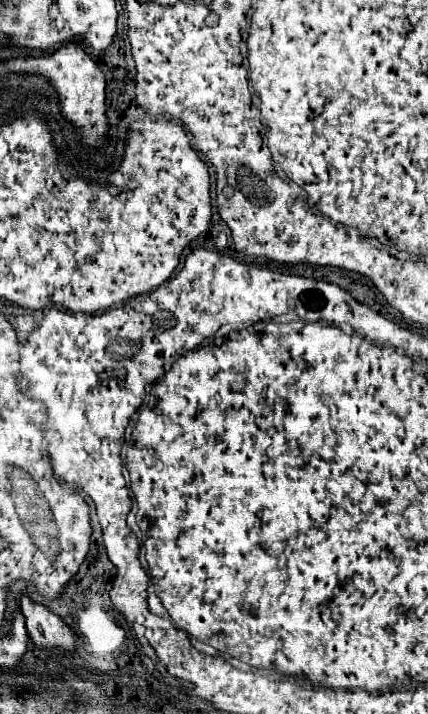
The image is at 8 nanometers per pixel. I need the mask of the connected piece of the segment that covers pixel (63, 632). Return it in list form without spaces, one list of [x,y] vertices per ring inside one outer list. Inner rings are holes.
[[[23,597],[21,601],[21,613],[27,621],[27,633],[35,647],[39,649],[63,649],[63,651],[75,651],[77,639],[71,633],[71,629],[61,621],[57,615],[53,615],[45,605],[33,603],[29,597]]]

